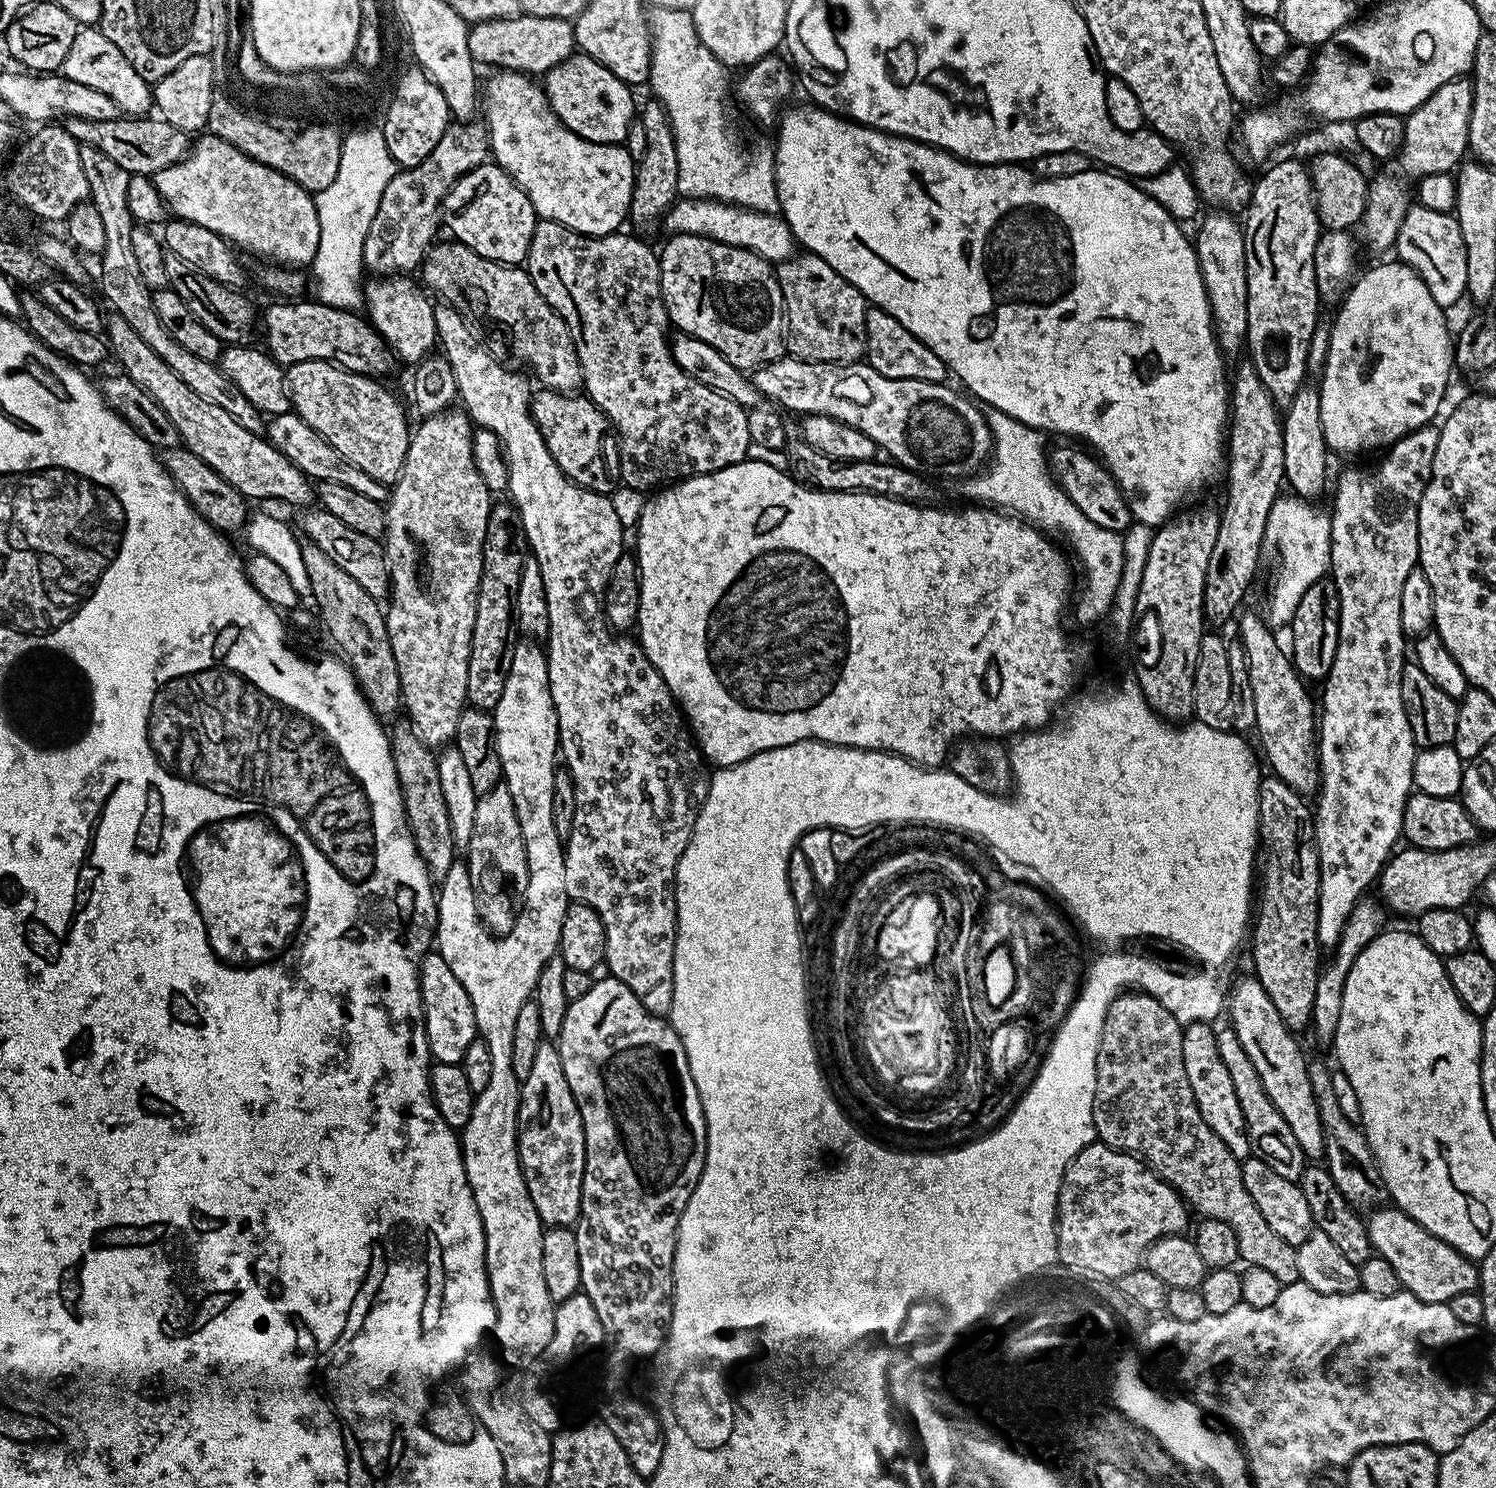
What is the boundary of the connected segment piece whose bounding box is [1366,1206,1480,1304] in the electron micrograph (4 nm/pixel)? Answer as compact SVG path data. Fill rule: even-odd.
M1380 1206L1373 1212L1376 1213L1370 1218L1367 1217L1366 1220L1372 1251L1375 1255L1386 1258L1386 1262L1390 1262L1390 1266L1394 1266L1394 1271L1398 1273L1400 1287L1403 1291L1410 1293L1411 1296L1418 1297L1419 1300L1427 1304L1447 1304L1458 1294L1477 1291L1480 1283L1477 1265L1458 1250L1454 1250L1454 1246L1442 1242L1442 1238L1427 1232L1417 1220L1410 1219L1407 1214L1395 1206Z

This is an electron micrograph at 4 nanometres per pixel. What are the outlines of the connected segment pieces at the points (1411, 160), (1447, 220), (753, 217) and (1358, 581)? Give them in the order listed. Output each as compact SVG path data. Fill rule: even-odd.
M1463 76L1444 83L1422 106L1407 113L1402 146L1398 153L1401 170L1413 172L1416 178L1439 172L1451 173L1468 152L1468 127L1472 108L1472 81Z
M1423 206L1409 207L1400 220L1400 228L1396 232L1394 252L1397 252L1399 263L1409 264L1416 273L1426 282L1430 294L1434 294L1434 302L1445 310L1451 309L1451 304L1456 304L1466 296L1468 283L1466 282L1466 246L1462 242L1462 230L1458 226L1455 215L1430 210Z
M680 198L672 204L662 217L665 233L678 232L705 236L735 248L745 248L769 262L779 262L793 255L794 237L792 227L783 215L775 212L756 212L753 208L741 208L727 200L715 198Z
M1436 426L1407 432L1383 453L1384 461L1377 468L1346 469L1336 484L1336 501L1330 507L1330 579L1340 599L1340 637L1334 666L1322 684L1324 713L1318 716L1320 787L1316 804L1314 800L1316 849L1320 863L1318 942L1324 950L1335 949L1354 906L1367 893L1364 891L1377 883L1381 870L1401 843L1404 807L1410 803L1411 796L1408 795L1414 792L1412 771L1418 749L1402 702L1402 670L1406 663L1402 586L1420 559L1418 510L1432 473L1439 437L1440 430Z

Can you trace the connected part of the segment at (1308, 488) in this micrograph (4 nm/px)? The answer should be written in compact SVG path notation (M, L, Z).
M1303 386L1294 394L1294 402L1283 415L1282 458L1284 459L1284 478L1295 495L1315 501L1324 492L1328 480L1328 456L1330 449L1322 430L1322 410L1320 409L1319 387Z

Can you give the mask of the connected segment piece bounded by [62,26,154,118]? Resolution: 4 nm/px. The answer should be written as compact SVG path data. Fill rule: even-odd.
M84 26L77 31L74 46L70 46L70 54L66 54L64 59L62 74L67 80L82 82L82 86L102 90L120 107L121 113L127 114L129 117L143 117L147 113L144 111L153 107L154 92L149 81L141 78L138 70L134 70L134 66L130 66L130 62L122 54L122 50L118 50L118 46L114 46L114 42L110 42L110 38L101 34L99 27Z

